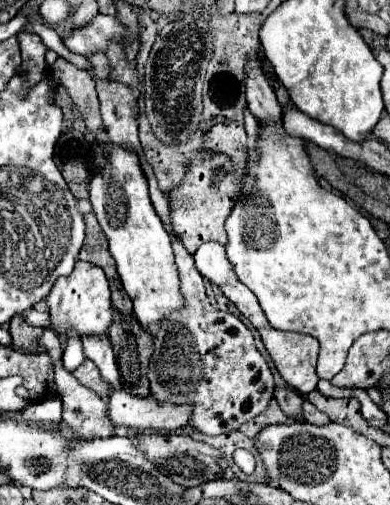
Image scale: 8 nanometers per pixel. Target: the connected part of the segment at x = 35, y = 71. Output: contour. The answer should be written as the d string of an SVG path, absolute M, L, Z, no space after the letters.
M21 31L16 36L19 47L21 47L21 57L23 57L21 69L27 73L27 87L29 87L29 85L35 85L47 69L47 65L45 65L45 49L47 47L41 43L37 33Z

